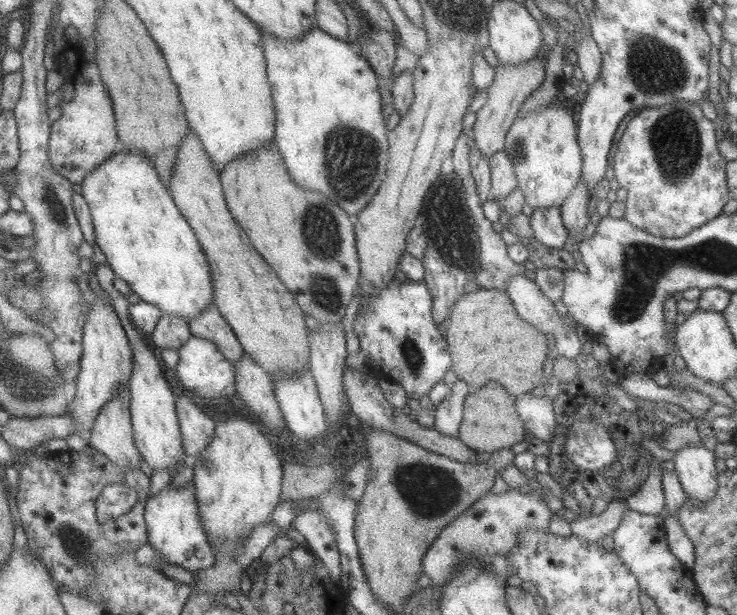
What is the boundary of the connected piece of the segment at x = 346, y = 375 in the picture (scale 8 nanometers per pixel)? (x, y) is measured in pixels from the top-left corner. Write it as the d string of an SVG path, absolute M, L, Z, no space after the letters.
M345 367L342 374L342 388L347 396L350 412L356 418L364 422L373 429L387 431L395 436L399 436L419 447L425 448L430 452L440 456L455 460L459 463L473 464L483 462L483 457L474 458L474 451L463 444L456 436L451 437L437 432L434 428L422 427L416 420L410 420L401 409L391 406L383 396L381 388L377 385L377 379L374 377L367 378L365 374L353 368Z

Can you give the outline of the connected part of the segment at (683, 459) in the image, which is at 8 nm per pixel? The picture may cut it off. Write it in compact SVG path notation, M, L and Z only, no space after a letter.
M683 446L672 453L674 472L679 478L687 499L696 502L710 500L718 487L718 470L715 469L715 456L711 450L699 446Z

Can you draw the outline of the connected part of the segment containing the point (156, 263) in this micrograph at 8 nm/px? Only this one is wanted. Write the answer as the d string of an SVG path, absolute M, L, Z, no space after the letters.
M118 148L105 163L81 181L81 194L92 218L96 244L115 277L121 278L144 303L155 304L165 315L177 315L187 324L213 302L213 280L195 233L177 210L168 188L161 183L147 155L135 149Z

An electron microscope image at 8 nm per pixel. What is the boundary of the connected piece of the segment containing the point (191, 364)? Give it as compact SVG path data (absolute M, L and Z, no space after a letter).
M193 335L177 349L178 363L176 366L176 376L185 390L194 390L194 394L200 397L205 404L211 406L219 403L229 402L236 392L235 370L223 354L217 350L213 342Z

